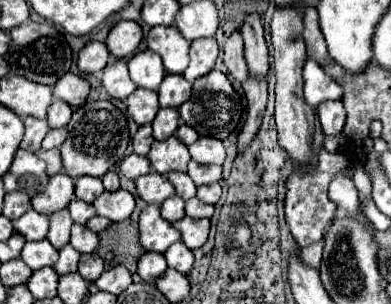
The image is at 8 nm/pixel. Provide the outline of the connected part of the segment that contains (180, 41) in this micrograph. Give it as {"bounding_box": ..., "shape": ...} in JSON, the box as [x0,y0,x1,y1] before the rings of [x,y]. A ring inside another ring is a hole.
{"bounding_box":[148,26,190,74],"shape":[[[154,26],[148,36],[148,48],[162,56],[164,68],[172,74],[182,74],[188,66],[190,42],[176,30],[176,26]]]}

